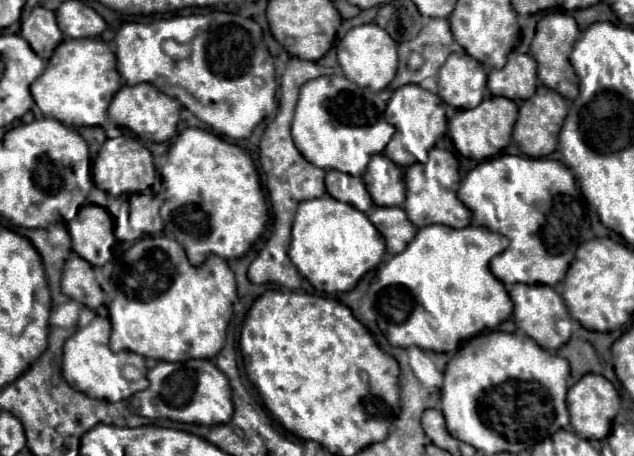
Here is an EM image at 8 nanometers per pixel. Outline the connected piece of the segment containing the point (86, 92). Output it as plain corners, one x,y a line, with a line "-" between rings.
64,39
56,47
54,55
50,57
46,71
32,83
30,91
32,91
36,105
40,107
40,111
46,117
58,119
64,125
84,127
84,125
104,125
106,123
106,109
108,109
112,97
116,95
116,91
120,89
120,85
122,85
122,79
116,71
116,57
104,41
100,41
100,39

